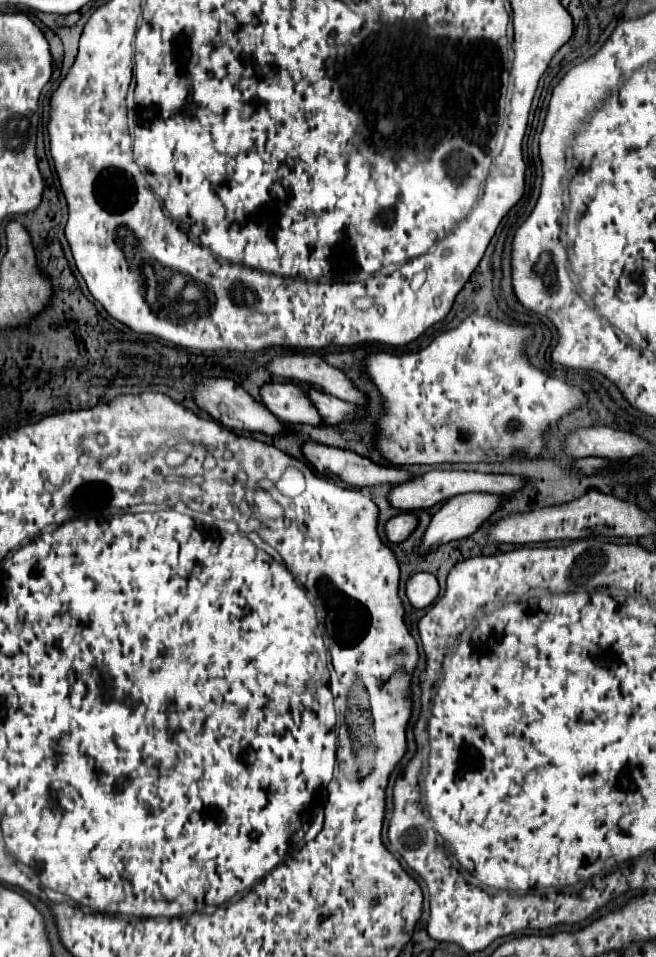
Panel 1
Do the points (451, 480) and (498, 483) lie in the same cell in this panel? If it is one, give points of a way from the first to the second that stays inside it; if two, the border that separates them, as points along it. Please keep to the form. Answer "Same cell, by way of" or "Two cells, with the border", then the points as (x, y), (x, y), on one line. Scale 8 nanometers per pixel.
Same cell, by way of (475, 482)

